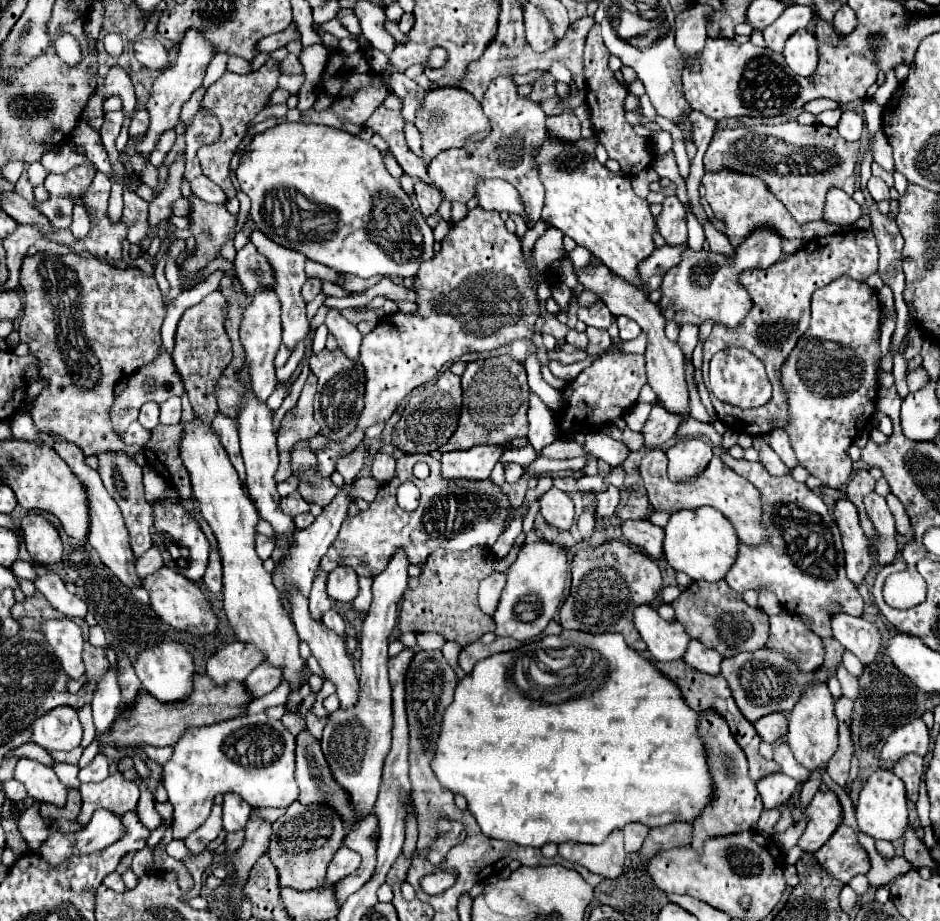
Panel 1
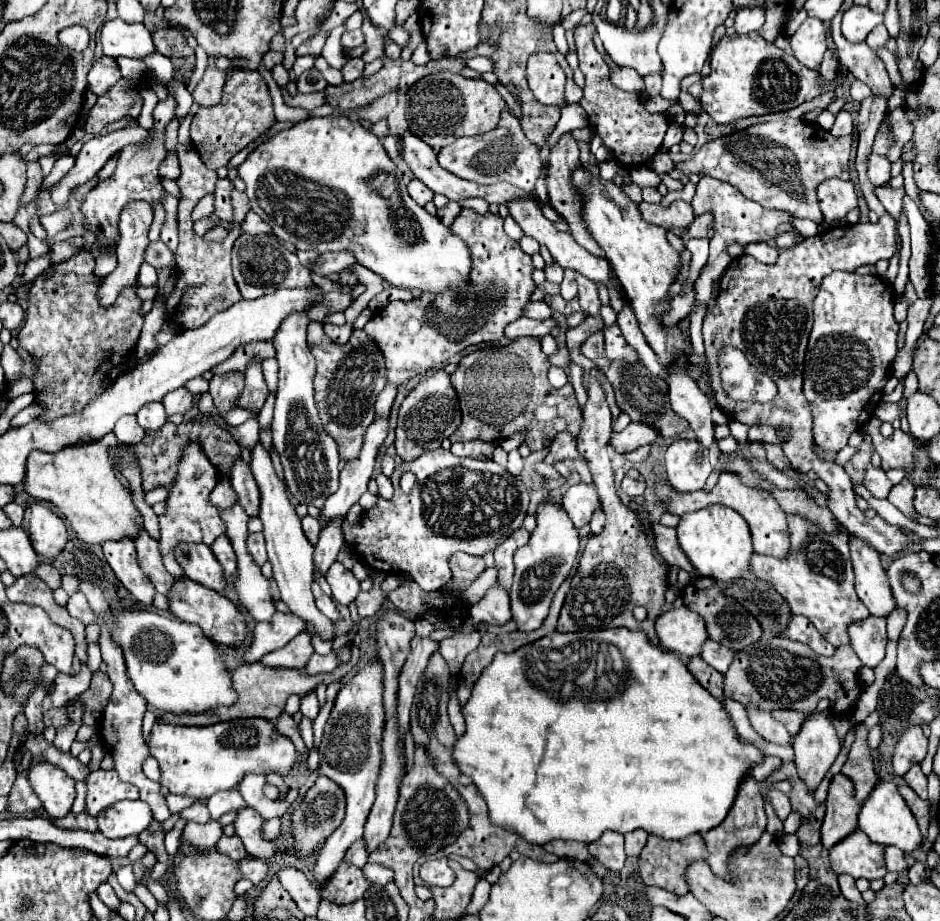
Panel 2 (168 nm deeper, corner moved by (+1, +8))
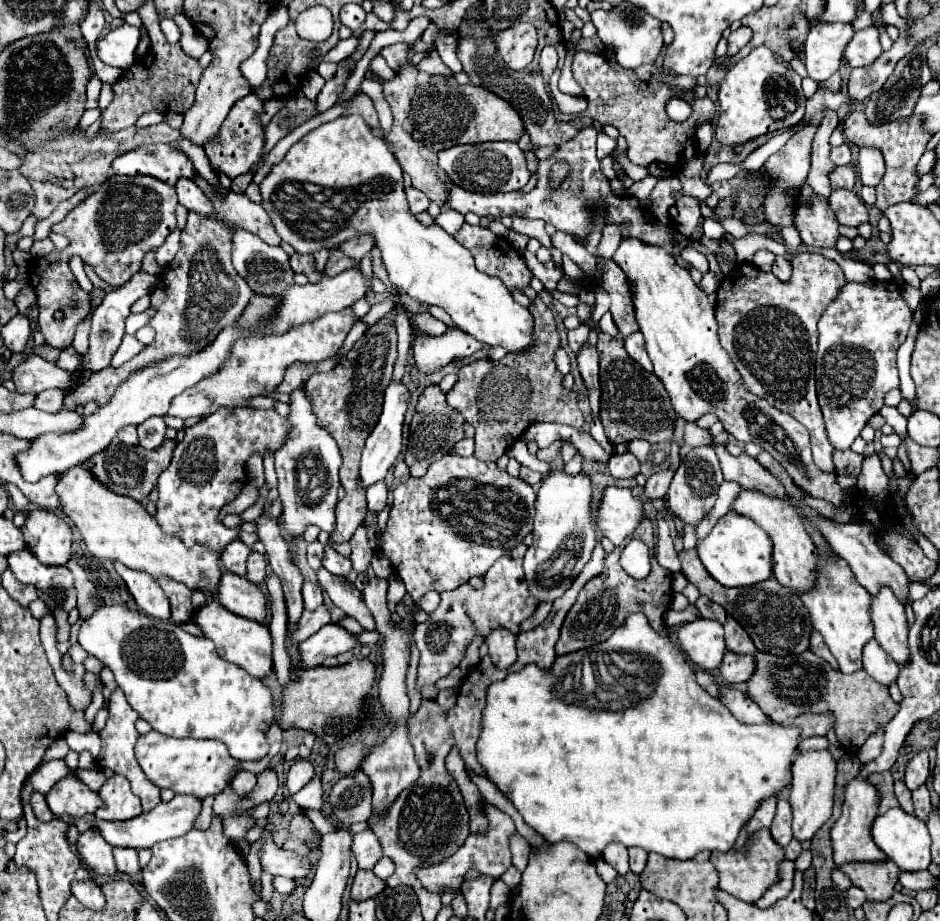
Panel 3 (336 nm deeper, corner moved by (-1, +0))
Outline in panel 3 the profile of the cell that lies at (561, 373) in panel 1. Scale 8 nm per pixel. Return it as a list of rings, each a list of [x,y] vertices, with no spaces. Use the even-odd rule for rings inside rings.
[[[707,272],[703,276],[703,280],[701,280],[701,290],[707,292],[707,294],[711,294],[711,292],[717,291],[717,286],[719,286],[719,276],[713,274],[713,272]]]

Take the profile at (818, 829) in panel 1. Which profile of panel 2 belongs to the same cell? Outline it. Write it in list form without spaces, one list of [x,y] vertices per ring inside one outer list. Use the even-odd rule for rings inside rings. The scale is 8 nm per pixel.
[[[841,772],[835,774],[829,784],[825,806],[827,812],[821,826],[821,844],[831,848],[857,828],[857,810],[861,808],[861,804],[855,802],[853,784]]]

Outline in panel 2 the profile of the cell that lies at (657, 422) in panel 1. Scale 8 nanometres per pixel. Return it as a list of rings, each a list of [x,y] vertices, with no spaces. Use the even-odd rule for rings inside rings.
[[[631,422],[625,430],[621,432],[613,432],[609,444],[617,450],[617,452],[629,452],[641,446],[649,446],[653,442],[657,442],[659,432],[657,428],[653,428],[647,422]]]

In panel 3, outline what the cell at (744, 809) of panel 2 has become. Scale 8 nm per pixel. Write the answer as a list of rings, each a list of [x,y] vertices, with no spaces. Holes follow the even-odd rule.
[[[763,828],[751,836],[747,848],[737,850],[737,852],[727,852],[727,854],[713,852],[711,862],[719,872],[719,888],[721,890],[725,890],[727,894],[731,894],[743,902],[755,904],[765,894],[767,888],[771,888],[775,882],[781,880],[779,864],[783,862],[783,848],[779,844],[775,844],[769,830]]]

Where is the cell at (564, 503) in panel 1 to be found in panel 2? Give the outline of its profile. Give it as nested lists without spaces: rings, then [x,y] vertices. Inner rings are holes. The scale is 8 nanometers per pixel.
[[[575,484],[567,488],[567,492],[561,498],[561,506],[565,508],[567,516],[573,520],[577,528],[589,524],[597,504],[599,504],[599,498],[597,498],[595,486],[587,486],[587,484]]]

